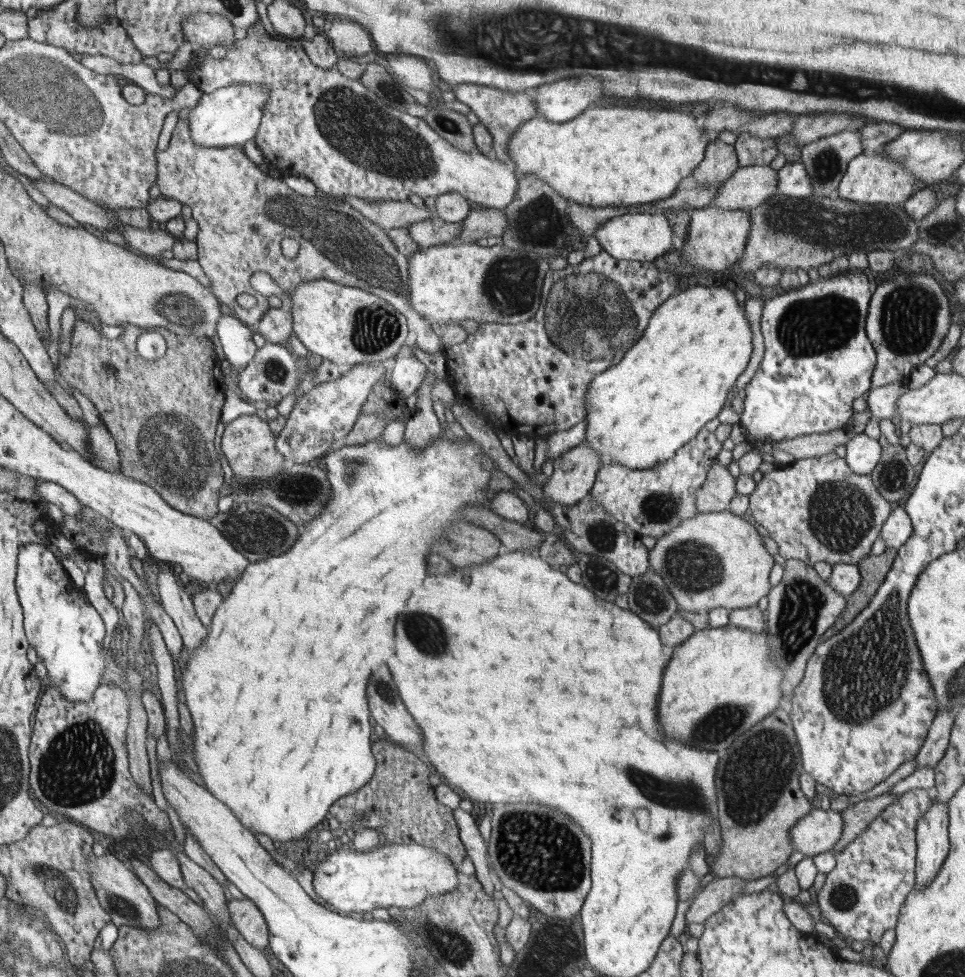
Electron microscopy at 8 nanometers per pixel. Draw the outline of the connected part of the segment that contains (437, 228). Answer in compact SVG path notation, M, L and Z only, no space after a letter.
M436 216L412 223L406 228L410 230L410 235L420 247L425 248L448 244L450 239L458 240L458 235L462 231L462 222L450 223Z

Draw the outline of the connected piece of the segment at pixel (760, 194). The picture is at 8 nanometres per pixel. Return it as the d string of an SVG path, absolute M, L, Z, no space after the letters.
M771 166L739 167L718 187L709 206L720 210L753 209L774 193L778 187L778 170Z

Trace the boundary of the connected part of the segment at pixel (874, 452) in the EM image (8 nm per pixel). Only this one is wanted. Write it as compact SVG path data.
M865 432L856 433L846 446L846 465L851 472L870 475L878 464L882 452L879 440L870 438Z

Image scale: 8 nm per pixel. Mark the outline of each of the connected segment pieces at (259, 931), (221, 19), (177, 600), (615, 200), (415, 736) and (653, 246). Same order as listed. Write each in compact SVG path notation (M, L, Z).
M250 898L228 899L228 911L232 916L232 926L247 944L260 950L267 948L270 928L262 910L258 910L258 906Z
M188 14L181 21L185 40L204 50L222 45L227 50L236 42L235 28L228 18L218 14Z
M165 564L160 568L156 576L156 588L158 588L161 605L172 617L188 652L202 645L209 628L198 618L193 600L184 592L183 584L173 572L172 565Z
M590 108L570 122L550 122L534 117L518 126L508 141L508 154L516 164L517 174L532 174L546 182L554 192L570 202L584 206L606 208L626 207L661 201L672 196L682 178L692 175L706 156L706 145L714 137L696 126L694 116L670 110L640 110L640 108Z
M386 666L374 670L374 678L370 678L370 714L385 730L385 736L398 744L410 744L420 748L418 726L412 716L406 712L398 690L390 678Z
M638 212L612 217L606 224L600 225L593 236L607 254L625 261L654 261L671 252L674 246L674 230L664 213L651 215Z

